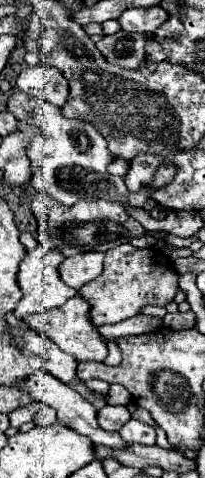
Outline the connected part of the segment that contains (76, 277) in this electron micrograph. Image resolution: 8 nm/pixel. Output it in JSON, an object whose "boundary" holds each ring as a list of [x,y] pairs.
{"boundary":[[[99,252],[65,258],[63,266],[59,268],[59,274],[67,286],[79,290],[103,272],[103,258],[105,254],[99,254]]]}

